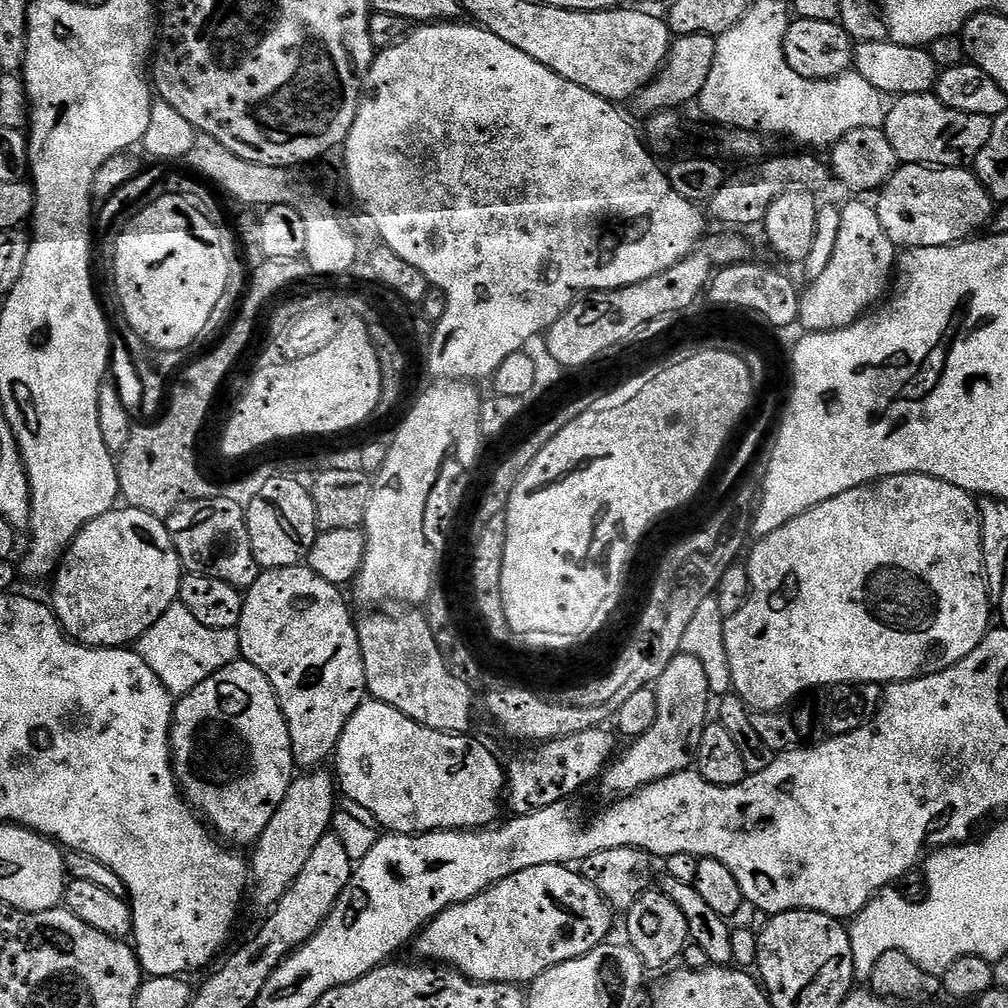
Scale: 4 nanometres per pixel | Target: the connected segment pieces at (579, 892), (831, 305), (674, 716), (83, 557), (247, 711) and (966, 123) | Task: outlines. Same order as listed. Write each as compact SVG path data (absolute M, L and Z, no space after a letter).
M563 864L530 866L518 874L510 874L485 892L479 892L461 904L452 904L428 921L415 937L416 952L421 961L455 970L478 984L531 985L543 972L567 960L585 956L609 939L614 913L598 890L586 882L579 871Z
M852 198L848 205L840 208L841 225L834 254L822 276L809 283L800 296L798 324L804 327L805 333L833 332L850 326L873 307L871 304L880 295L883 297L889 291L898 263L898 248L886 230L882 230L875 207L871 203L863 204L860 200L863 199Z
M683 654L676 656L674 662L666 666L662 678L656 681L654 687L658 698L658 718L654 726L650 726L646 734L635 737L631 741L632 748L626 749L624 757L620 761L617 759L610 768L620 794L631 794L637 788L645 788L647 784L658 782L676 772L689 771L689 759L693 757L695 748L700 745L704 725L710 720L708 679L706 670L702 662L698 662L698 658Z
M117 506L94 518L68 545L52 584L50 607L60 627L86 648L132 646L180 599L178 550L163 519L143 508Z
M237 658L228 668L206 678L202 686L194 686L190 694L179 697L172 713L170 743L176 779L185 797L203 813L207 823L221 837L229 836L240 844L251 845L259 840L294 779L288 723L280 709L280 700L262 670L246 659Z
M932 92L910 94L891 101L884 118L884 133L894 146L897 161L934 168L963 168L990 142L993 117L966 114L946 106Z

